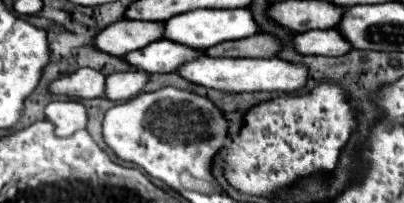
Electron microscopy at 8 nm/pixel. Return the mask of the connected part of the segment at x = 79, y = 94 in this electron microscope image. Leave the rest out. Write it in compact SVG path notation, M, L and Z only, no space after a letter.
M80 68L48 86L48 92L54 96L68 96L74 100L90 100L104 94L106 78L92 68Z

